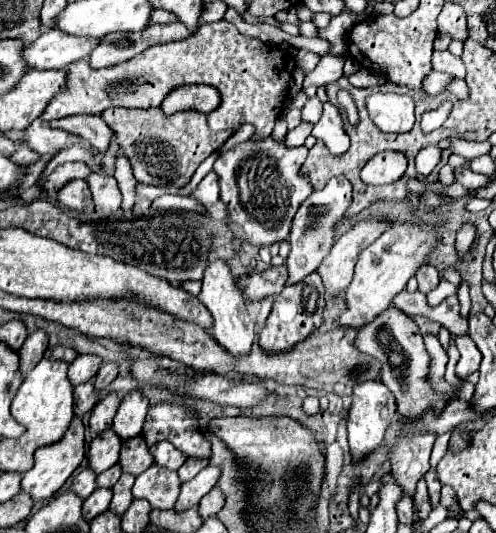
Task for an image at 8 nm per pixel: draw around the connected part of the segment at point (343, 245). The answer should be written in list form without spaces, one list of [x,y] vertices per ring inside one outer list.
[[[378,220],[358,222],[350,232],[340,236],[340,240],[330,250],[330,256],[320,264],[318,274],[326,286],[326,294],[330,298],[338,298],[350,284],[354,266],[358,262],[358,252],[370,246],[390,224]]]

